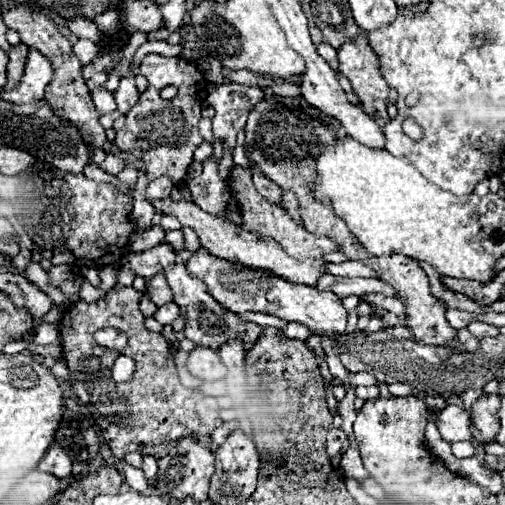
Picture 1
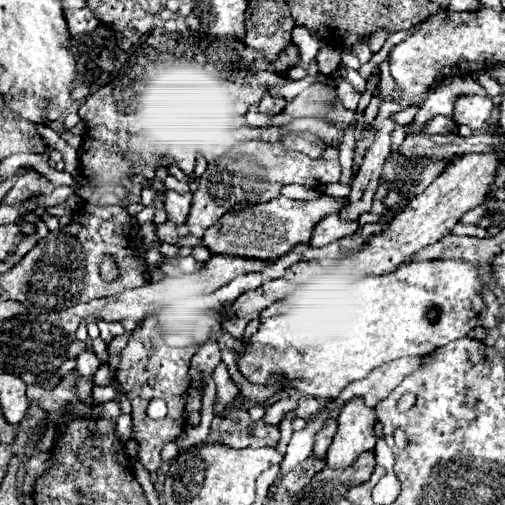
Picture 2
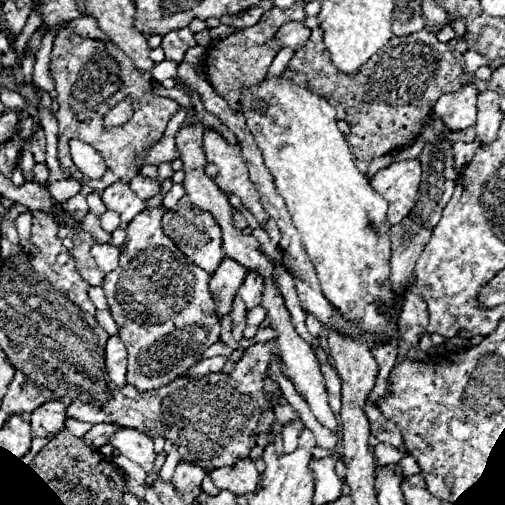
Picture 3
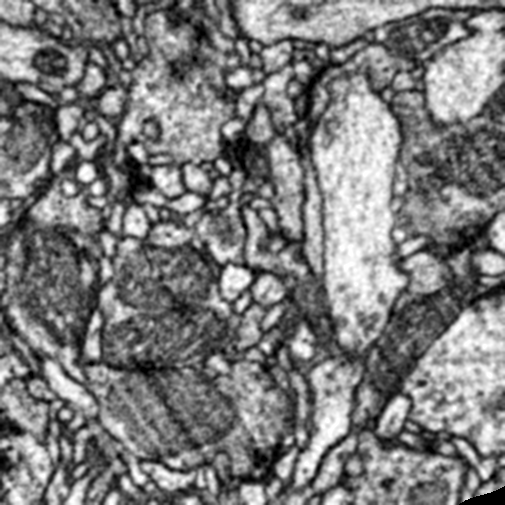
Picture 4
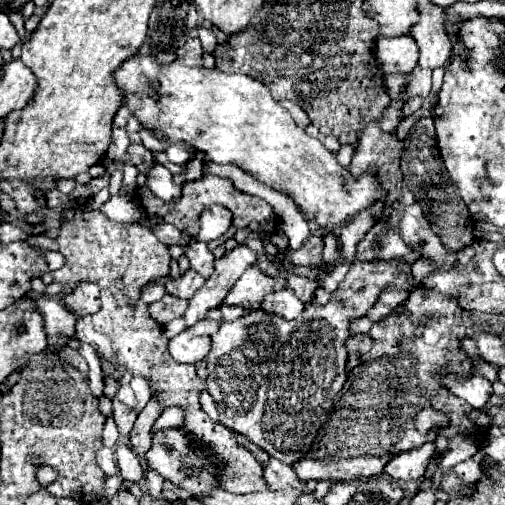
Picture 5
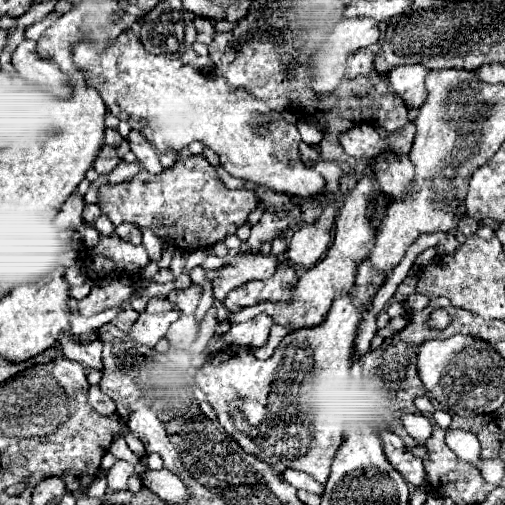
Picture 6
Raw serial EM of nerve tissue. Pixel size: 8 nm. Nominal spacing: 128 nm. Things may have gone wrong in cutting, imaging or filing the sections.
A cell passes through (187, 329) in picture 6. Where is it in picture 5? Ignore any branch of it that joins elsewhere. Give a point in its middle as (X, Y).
(227, 272)

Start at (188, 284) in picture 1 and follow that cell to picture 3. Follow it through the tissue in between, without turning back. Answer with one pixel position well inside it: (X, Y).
(155, 290)

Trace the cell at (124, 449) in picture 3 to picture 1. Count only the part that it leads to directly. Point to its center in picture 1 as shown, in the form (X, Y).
(390, 431)

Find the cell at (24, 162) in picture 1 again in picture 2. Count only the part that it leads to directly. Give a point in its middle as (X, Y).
(4, 308)

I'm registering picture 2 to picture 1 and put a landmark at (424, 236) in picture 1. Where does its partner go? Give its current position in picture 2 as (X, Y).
(427, 298)

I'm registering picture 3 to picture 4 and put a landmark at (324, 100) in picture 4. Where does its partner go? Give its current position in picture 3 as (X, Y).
(233, 73)

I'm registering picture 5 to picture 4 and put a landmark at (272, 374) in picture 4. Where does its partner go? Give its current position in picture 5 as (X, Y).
(387, 313)

